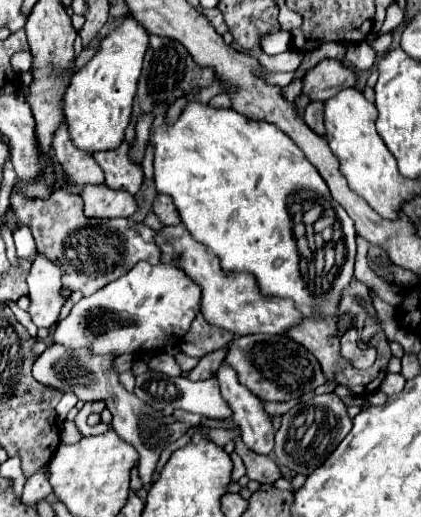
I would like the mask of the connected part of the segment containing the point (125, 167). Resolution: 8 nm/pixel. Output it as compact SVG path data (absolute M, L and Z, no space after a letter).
M125 141L115 151L99 151L93 155L105 171L105 185L109 189L123 189L135 195L143 183L143 169L129 161L129 143Z

